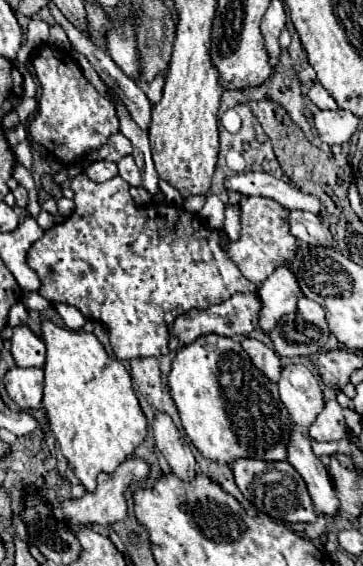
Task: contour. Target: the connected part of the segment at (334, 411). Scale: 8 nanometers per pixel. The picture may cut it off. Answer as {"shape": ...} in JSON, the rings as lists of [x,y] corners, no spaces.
{"shape":[[[335,399],[325,403],[325,407],[317,415],[315,423],[309,427],[309,435],[315,441],[339,441],[347,435],[343,407]]]}

